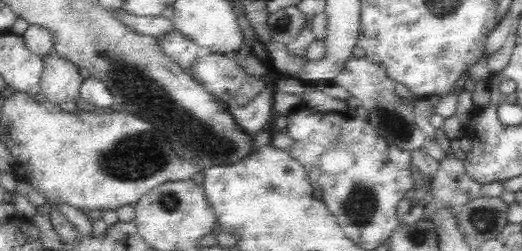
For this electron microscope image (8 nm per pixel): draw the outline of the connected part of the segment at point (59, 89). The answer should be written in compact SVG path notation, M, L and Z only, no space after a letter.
M53 48L40 57L39 90L45 98L54 104L78 98L82 80L79 67Z

